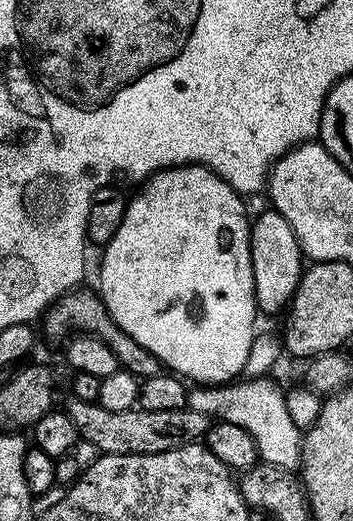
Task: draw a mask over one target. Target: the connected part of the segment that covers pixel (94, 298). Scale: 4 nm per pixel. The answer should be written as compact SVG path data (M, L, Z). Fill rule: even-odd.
M83 290L68 291L66 295L61 296L57 302L52 303L47 308L41 319L44 333L51 339L64 338L63 340L78 334L92 335L101 341L105 341L105 345L109 345L109 349L113 349L113 357L117 357L122 370L138 377L140 380L160 374L161 364L159 359L153 353L149 353L149 349L137 345L137 341L133 341L133 337L129 337L129 333L125 333L117 326L109 313L109 309L103 304L100 295L94 290Z

